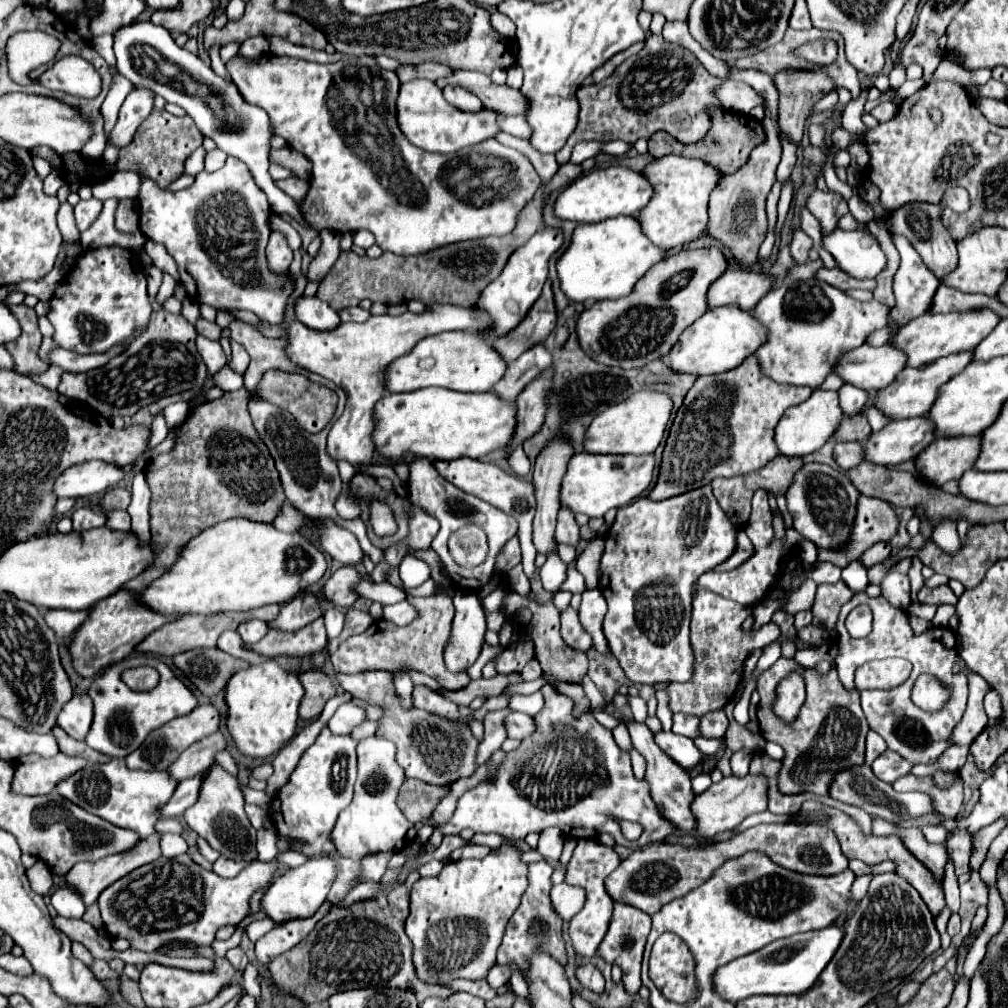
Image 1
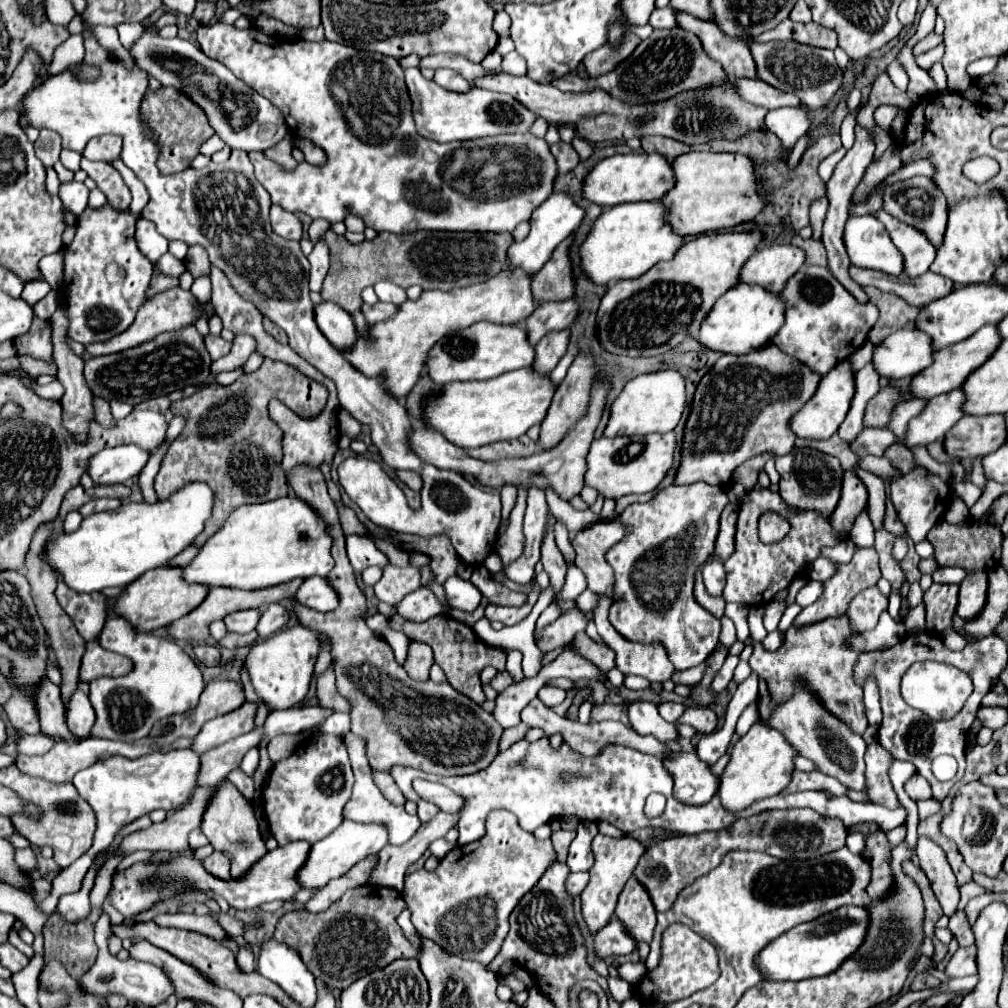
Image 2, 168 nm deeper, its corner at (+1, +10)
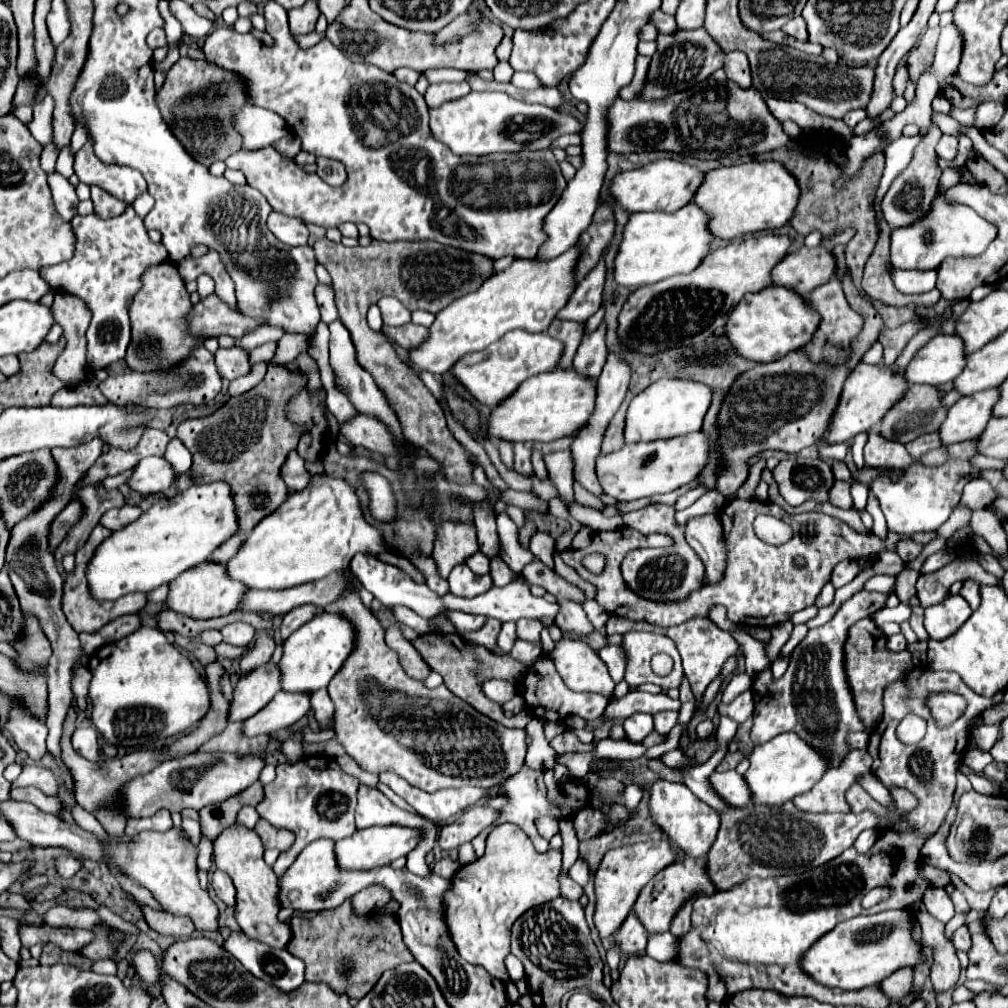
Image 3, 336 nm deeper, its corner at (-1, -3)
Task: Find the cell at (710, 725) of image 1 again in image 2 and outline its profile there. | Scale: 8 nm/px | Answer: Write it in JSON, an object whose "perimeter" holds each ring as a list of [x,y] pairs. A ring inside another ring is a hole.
{"perimeter":[[[688,707],[688,709],[684,711],[684,715],[680,717],[678,723],[688,723],[688,725],[692,725],[698,733],[708,735],[708,733],[712,733],[712,731],[716,729],[718,717],[716,717],[716,713],[714,713],[712,709],[708,709],[708,707]]]}

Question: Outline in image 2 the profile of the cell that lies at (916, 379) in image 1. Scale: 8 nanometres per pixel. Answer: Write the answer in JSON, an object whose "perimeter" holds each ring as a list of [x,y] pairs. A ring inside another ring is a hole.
{"perimeter":[[[986,325],[976,335],[968,337],[968,339],[964,339],[960,343],[954,343],[954,345],[948,345],[944,349],[934,351],[932,353],[932,357],[934,357],[932,365],[928,365],[928,369],[922,369],[916,377],[912,377],[912,381],[910,381],[910,397],[918,395],[914,399],[932,399],[932,397],[936,397],[940,393],[948,393],[952,389],[958,389],[964,383],[964,379],[994,353],[994,349],[998,347],[1000,341],[1002,341],[1002,337],[998,335],[996,325]]]}

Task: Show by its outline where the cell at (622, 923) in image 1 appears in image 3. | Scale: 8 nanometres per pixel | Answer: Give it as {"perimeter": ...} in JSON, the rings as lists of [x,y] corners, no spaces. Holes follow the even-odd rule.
{"perimeter":[[[702,854],[700,858],[688,858],[686,856],[682,862],[676,862],[676,864],[670,864],[668,868],[664,868],[656,878],[652,878],[642,888],[642,892],[634,904],[634,912],[650,934],[666,932],[670,928],[670,922],[674,920],[674,914],[678,914],[678,910],[690,898],[710,896],[714,892],[716,892],[716,888],[712,886],[710,876],[706,874],[706,854]]]}

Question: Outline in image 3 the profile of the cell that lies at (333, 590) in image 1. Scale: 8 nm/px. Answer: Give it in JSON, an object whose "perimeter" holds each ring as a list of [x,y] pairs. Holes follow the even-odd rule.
{"perimeter":[[[298,606],[298,608],[290,610],[282,618],[282,624],[280,624],[280,636],[282,636],[282,640],[286,640],[296,628],[300,628],[304,622],[308,622],[314,614],[320,614],[320,608],[314,608],[314,606]]]}

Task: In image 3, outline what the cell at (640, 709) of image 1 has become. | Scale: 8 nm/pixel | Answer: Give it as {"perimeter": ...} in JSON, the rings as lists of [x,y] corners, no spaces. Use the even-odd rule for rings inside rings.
{"perimeter":[[[610,644],[610,646],[604,646],[604,648],[598,652],[598,656],[600,656],[602,662],[606,664],[606,668],[608,668],[608,672],[610,672],[610,676],[616,684],[624,679],[628,654],[626,654],[626,650],[624,650],[620,644],[618,644],[618,646],[612,646],[612,644]]]}

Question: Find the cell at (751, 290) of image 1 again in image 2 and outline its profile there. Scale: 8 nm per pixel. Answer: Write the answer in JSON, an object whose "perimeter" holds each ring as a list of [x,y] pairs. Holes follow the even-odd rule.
{"perimeter":[[[772,245],[756,251],[740,269],[740,283],[760,285],[768,293],[780,293],[786,281],[802,267],[804,251],[792,245]]]}

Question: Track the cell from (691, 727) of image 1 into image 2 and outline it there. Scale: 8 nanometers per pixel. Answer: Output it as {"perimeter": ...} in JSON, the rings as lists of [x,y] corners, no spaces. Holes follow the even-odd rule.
{"perimeter":[[[660,703],[660,715],[670,723],[676,723],[682,713],[684,713],[682,703]]]}

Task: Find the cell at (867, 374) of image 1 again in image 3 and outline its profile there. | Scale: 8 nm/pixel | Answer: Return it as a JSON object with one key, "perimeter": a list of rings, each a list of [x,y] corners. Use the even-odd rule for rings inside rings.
{"perimeter":[[[940,334],[932,338],[906,366],[906,378],[910,384],[944,386],[954,382],[966,366],[966,350],[962,338],[956,334]]]}

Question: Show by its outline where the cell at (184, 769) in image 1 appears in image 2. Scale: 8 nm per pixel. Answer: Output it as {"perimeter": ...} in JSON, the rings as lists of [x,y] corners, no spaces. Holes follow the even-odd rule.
{"perimeter":[[[244,703],[242,707],[230,711],[228,715],[220,715],[216,719],[208,721],[202,727],[202,731],[194,737],[190,749],[194,753],[202,755],[208,749],[216,749],[218,745],[252,731],[254,729],[254,715],[256,715],[256,705]]]}

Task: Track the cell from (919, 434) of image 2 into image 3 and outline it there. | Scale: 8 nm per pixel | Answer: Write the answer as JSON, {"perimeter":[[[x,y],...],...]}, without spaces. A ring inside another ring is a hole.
{"perimeter":[[[998,388],[982,390],[960,398],[948,412],[948,418],[940,426],[944,444],[956,444],[964,440],[976,440],[992,418],[994,402],[998,402]]]}

